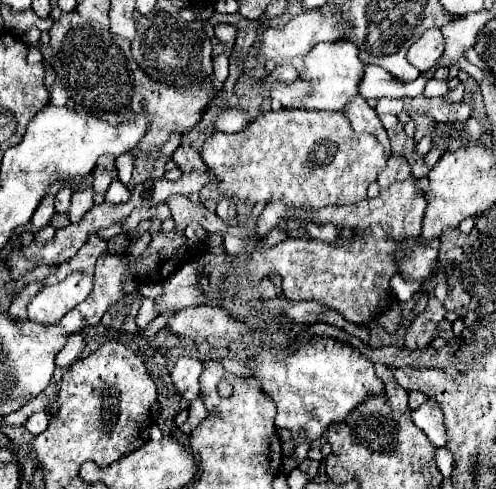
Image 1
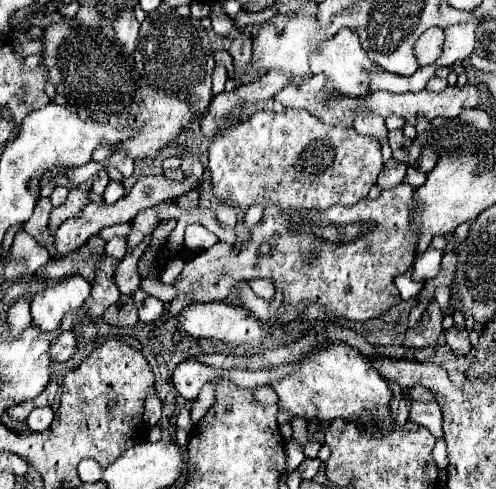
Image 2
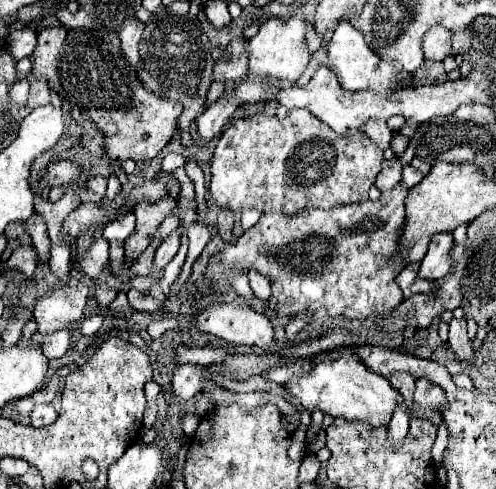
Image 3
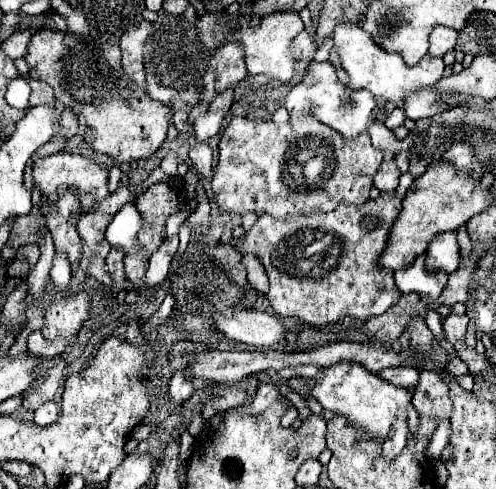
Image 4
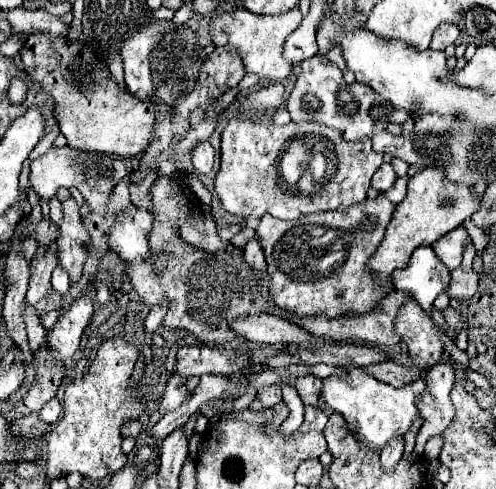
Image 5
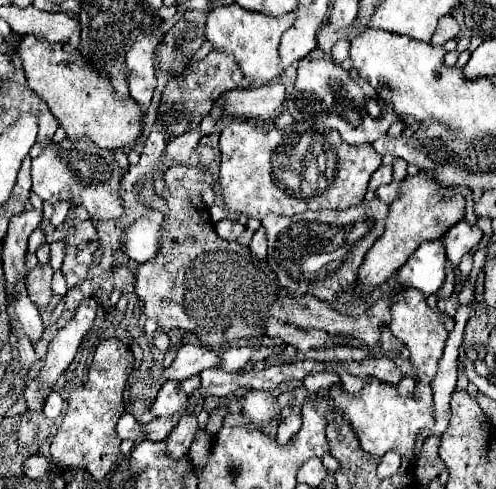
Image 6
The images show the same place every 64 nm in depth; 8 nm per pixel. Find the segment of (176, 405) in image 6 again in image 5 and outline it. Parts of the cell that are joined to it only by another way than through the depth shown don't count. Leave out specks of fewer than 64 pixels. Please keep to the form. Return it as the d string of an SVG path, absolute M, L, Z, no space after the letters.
M172 374L172 378L168 380L168 386L166 386L166 392L162 396L162 406L164 410L176 410L188 396L188 388L186 388L186 380L182 376L176 376Z

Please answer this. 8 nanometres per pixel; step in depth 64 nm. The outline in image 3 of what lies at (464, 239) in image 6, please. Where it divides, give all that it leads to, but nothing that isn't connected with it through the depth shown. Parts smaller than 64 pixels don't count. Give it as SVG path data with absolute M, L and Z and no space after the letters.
M436 234L428 246L428 254L420 262L418 276L426 280L438 280L450 270L450 248L454 246L452 234Z

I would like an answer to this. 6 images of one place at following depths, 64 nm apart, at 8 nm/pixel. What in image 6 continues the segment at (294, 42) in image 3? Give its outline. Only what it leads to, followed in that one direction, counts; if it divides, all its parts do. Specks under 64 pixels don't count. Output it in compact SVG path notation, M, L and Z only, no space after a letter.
M238 4L218 6L212 8L208 14L206 38L214 46L214 50L226 50L234 54L244 76L252 78L254 84L258 86L278 78L284 72L284 66L280 64L280 56L278 56L278 46L280 46L280 36L292 26L292 20L296 20L294 12L276 18L276 16L244 10Z

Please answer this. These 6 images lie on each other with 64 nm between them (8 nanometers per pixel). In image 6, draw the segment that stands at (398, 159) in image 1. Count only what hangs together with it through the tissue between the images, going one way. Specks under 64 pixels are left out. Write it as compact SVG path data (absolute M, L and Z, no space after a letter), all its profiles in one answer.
M382 164L382 166L380 166L380 168L378 168L374 174L372 174L368 188L378 190L380 186L386 186L386 184L390 184L390 182L392 182L392 166Z

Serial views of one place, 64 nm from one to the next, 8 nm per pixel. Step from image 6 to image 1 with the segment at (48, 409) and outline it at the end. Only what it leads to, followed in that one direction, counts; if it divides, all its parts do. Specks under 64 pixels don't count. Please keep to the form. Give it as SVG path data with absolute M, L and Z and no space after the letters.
M46 410L34 412L24 426L26 426L26 430L28 430L30 434L34 434L34 436L38 436L40 432L44 432L46 426L48 426L48 414L46 414Z

